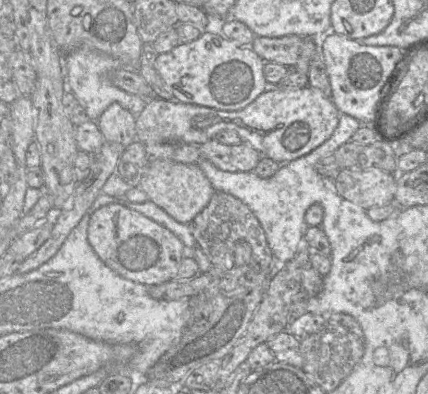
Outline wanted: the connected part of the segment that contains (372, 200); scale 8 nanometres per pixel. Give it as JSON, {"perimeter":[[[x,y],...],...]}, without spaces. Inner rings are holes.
{"perimeter":[[[342,168],[333,181],[341,197],[367,210],[394,202],[396,176],[382,169]]]}

